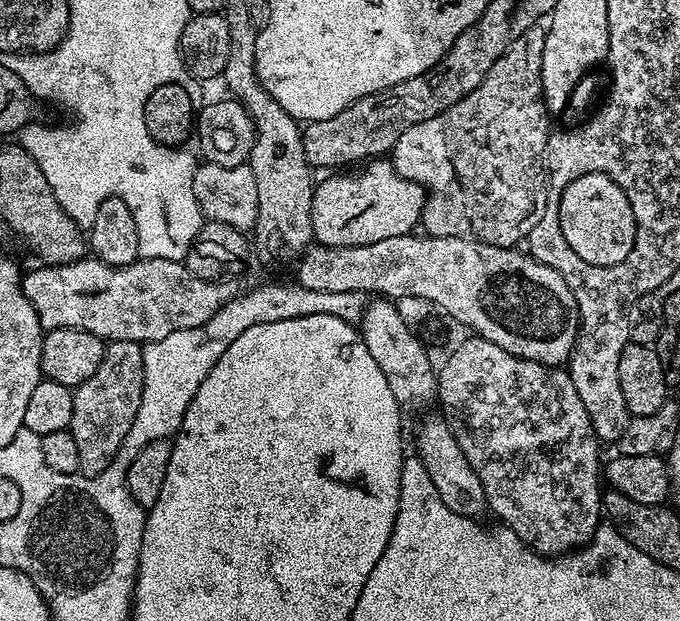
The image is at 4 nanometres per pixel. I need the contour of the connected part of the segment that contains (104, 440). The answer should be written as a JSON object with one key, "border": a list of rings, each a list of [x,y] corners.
{"border":[[[129,340],[111,341],[105,347],[102,362],[98,362],[98,370],[73,391],[74,418],[70,430],[78,445],[80,472],[85,476],[96,476],[114,462],[134,414],[138,414],[138,402],[142,402],[143,353],[141,345]]]}

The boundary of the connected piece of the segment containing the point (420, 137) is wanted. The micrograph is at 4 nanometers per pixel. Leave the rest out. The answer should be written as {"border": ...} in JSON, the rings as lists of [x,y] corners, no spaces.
{"border":[[[537,26],[526,30],[522,38],[514,41],[507,50],[490,66],[490,74],[482,78],[482,82],[470,94],[466,94],[450,110],[442,110],[442,114],[434,114],[434,118],[426,118],[426,122],[418,122],[418,126],[410,126],[410,130],[405,130],[402,138],[394,142],[390,153],[390,159],[394,170],[402,174],[402,178],[410,178],[418,182],[425,190],[424,198],[424,219],[422,228],[430,236],[467,236],[480,240],[484,244],[493,244],[499,248],[511,248],[527,241],[530,230],[538,226],[538,218],[542,218],[542,210],[546,210],[546,161],[544,151],[548,148],[548,134],[550,125],[550,113],[544,105],[544,95],[542,94],[542,46],[546,46],[546,31],[543,27]]]}

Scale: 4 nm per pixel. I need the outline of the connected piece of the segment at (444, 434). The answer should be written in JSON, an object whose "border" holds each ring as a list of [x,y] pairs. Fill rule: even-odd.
{"border":[[[436,416],[430,417],[421,426],[420,433],[416,436],[415,455],[426,466],[438,498],[442,498],[442,502],[446,502],[446,506],[450,506],[453,513],[473,518],[483,517],[483,512],[489,511],[486,490],[482,490],[482,482],[478,482],[478,474],[474,474],[474,466],[466,462],[466,454],[462,454],[462,446],[458,446],[447,420]]]}

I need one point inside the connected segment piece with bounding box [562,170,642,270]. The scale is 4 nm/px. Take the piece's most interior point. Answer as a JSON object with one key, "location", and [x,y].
{"location":[592,195]}

